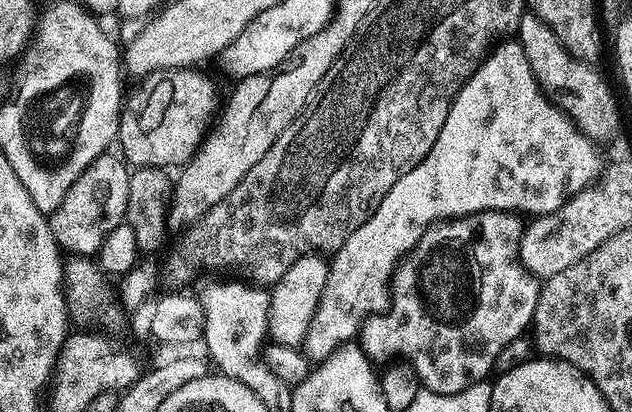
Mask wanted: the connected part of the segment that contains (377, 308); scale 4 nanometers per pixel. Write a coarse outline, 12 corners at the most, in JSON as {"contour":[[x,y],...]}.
{"contour":[[517,40],[453,91],[426,154],[333,251],[304,353],[389,307],[447,220],[551,214],[599,147]]}

